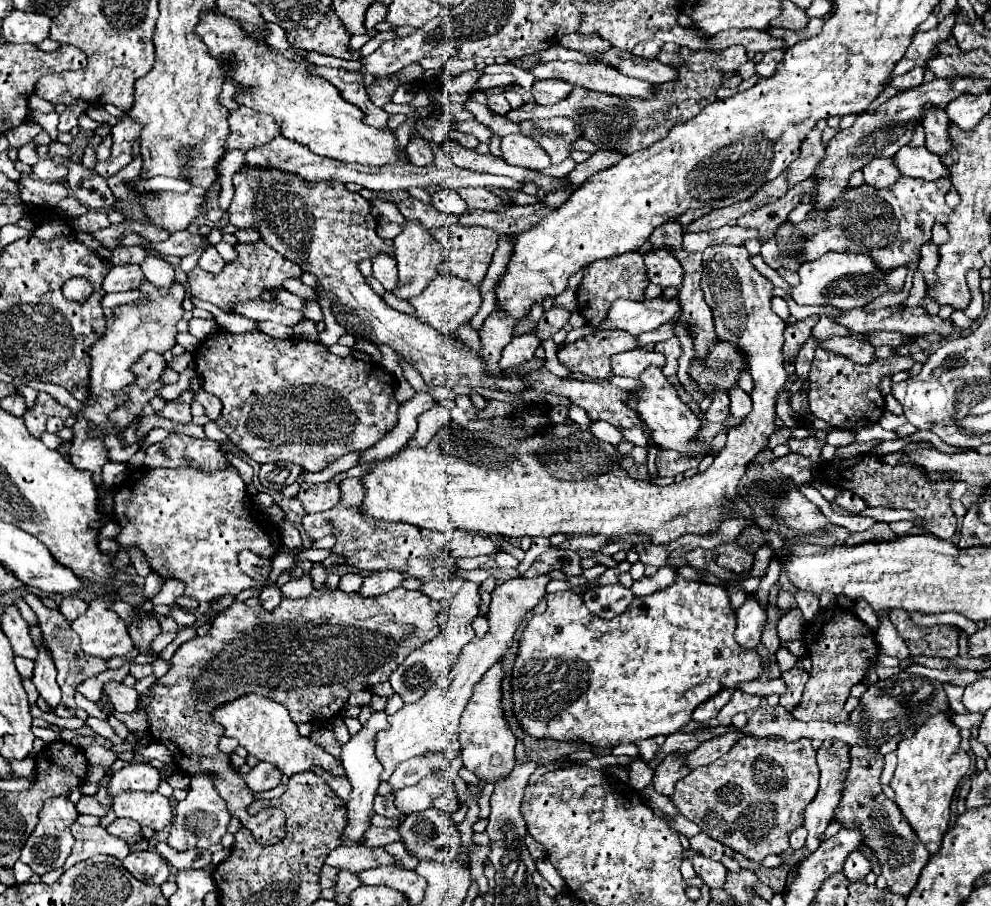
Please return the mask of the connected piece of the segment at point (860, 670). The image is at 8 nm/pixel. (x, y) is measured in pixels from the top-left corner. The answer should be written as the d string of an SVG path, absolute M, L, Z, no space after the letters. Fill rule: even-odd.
M834 606L830 610L820 610L816 620L812 624L806 624L804 630L804 644L806 652L812 660L812 672L810 680L806 682L804 694L800 704L792 710L792 716L796 720L824 720L824 722L848 722L850 712L844 710L844 704L850 696L850 688L854 684L860 684L868 670L876 664L881 649L872 632L860 618L854 618L848 610Z

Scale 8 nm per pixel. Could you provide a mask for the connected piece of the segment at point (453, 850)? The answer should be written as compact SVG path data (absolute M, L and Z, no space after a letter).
M428 808L424 812L418 812L414 816L406 816L398 828L400 832L400 842L404 844L404 848L418 860L436 860L436 862L444 862L444 864L454 864L460 862L464 868L470 868L468 860L460 858L460 848L462 848L462 840L460 840L460 832L454 824L454 820L436 808Z

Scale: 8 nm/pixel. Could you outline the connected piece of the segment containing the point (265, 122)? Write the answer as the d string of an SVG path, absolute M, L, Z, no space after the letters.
M240 106L238 110L230 112L228 124L232 130L228 140L228 150L238 148L246 152L248 148L262 146L280 134L278 126L274 124L274 120L270 120L270 116L254 112L246 106Z

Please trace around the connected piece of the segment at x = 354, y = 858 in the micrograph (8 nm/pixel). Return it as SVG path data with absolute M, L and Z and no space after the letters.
M360 844L360 848L346 848L338 846L326 856L326 864L337 869L347 869L360 873L368 868L378 868L378 866L396 866L398 860L390 856L384 848L366 848Z

